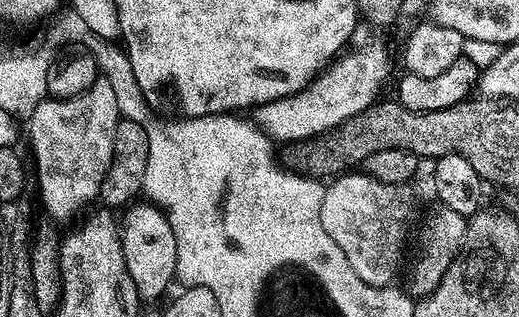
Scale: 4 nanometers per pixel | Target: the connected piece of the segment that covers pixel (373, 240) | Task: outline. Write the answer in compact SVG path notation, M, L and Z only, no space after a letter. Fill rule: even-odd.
M344 173L332 178L326 184L326 189L325 197L321 201L321 225L325 225L325 233L329 233L329 237L333 237L333 241L337 241L337 249L341 249L341 253L345 253L345 257L349 260L349 265L353 265L353 273L357 273L357 277L361 277L361 281L365 281L374 287L388 286L394 280L391 278L398 273L399 262L403 259L403 234L407 231L407 218L411 215L411 195L407 192L408 188L406 186L385 185L384 182L377 181L366 173Z

